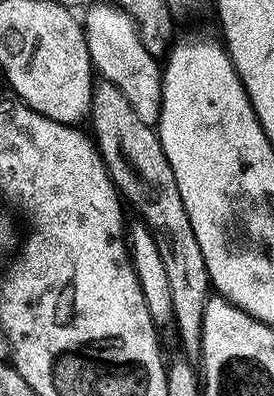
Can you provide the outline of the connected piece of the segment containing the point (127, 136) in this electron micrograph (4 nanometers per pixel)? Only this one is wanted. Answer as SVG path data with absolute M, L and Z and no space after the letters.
M107 81L93 86L91 123L91 134L108 166L109 177L116 182L121 196L131 208L133 205L140 213L139 218L148 226L158 245L166 278L170 280L174 321L178 327L180 325L184 343L199 348L204 337L204 310L210 298L208 270L202 249L198 249L198 237L194 237L194 225L190 225L190 217L186 217L186 205L182 193L178 193L178 181L174 181L174 169L170 169L170 161L166 161L157 128L142 121L142 117L134 113L130 101L122 97L122 89Z

